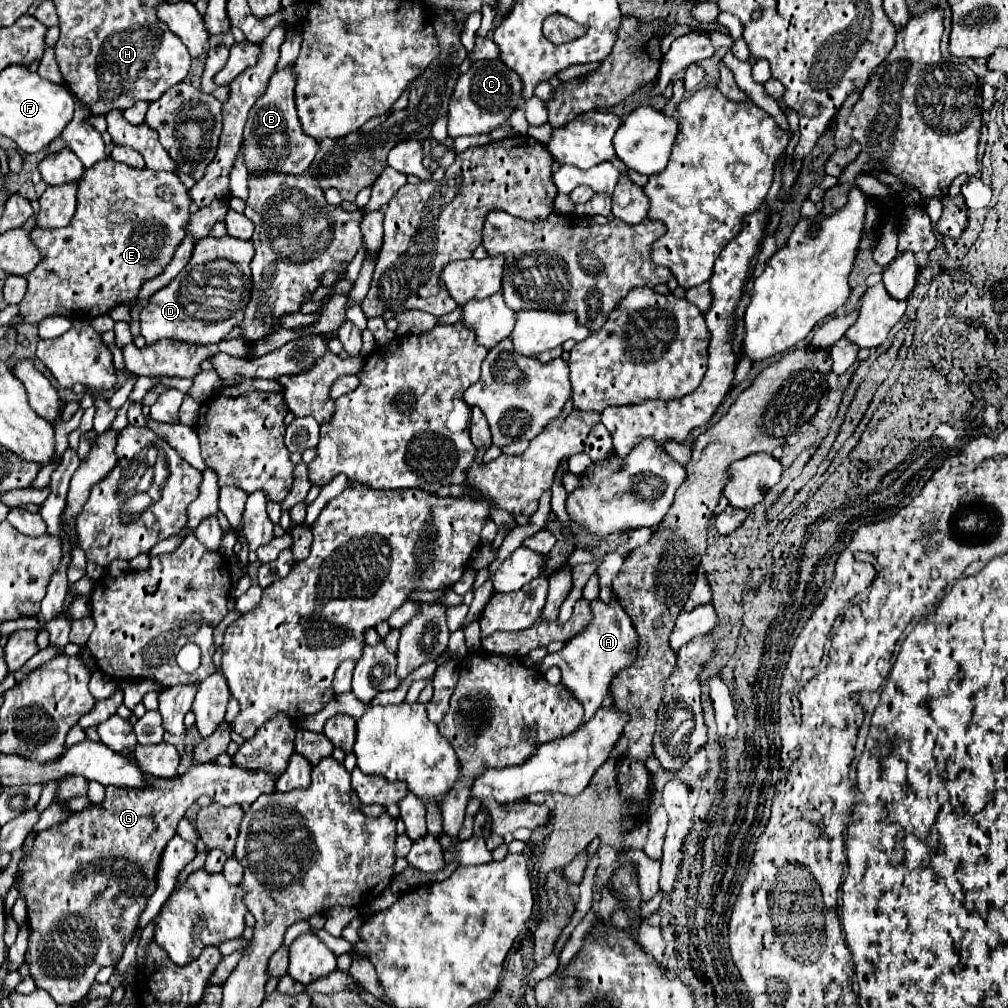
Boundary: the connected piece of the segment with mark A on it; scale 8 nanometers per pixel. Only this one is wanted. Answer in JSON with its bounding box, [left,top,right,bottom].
[540,599,638,721]

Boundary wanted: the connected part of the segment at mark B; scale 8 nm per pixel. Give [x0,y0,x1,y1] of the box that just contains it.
[244,65,318,175]

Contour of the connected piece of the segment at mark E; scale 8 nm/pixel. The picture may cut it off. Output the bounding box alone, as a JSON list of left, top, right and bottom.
[20,157,192,323]

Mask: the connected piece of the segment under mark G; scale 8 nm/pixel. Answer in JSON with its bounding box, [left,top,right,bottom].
[14,763,274,1005]

